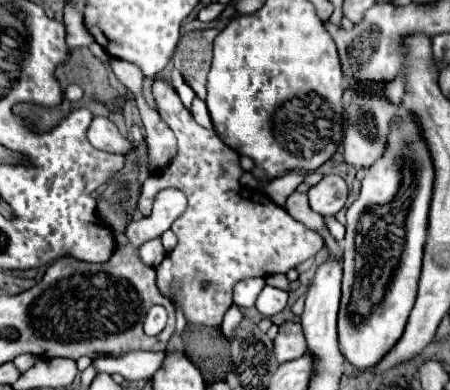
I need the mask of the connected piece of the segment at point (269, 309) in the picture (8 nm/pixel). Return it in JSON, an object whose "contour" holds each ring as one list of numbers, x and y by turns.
{"contour":[[266,285,256,301,256,309,266,315,266,317,272,317,276,313,280,313,284,307,286,307,286,299,288,299,288,293,282,291,282,289,276,289,276,287,270,287]]}

